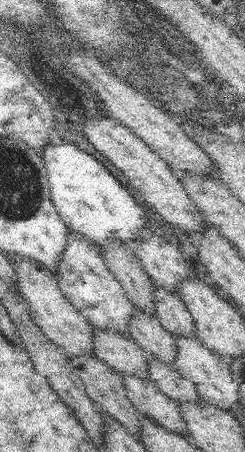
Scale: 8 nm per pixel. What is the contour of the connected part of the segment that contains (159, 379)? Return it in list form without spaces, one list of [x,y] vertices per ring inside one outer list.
[[[149,359],[147,370],[149,370],[149,379],[153,380],[167,397],[179,403],[201,403],[202,398],[195,384],[191,382],[191,379],[184,378],[173,363],[161,363],[156,359]]]

